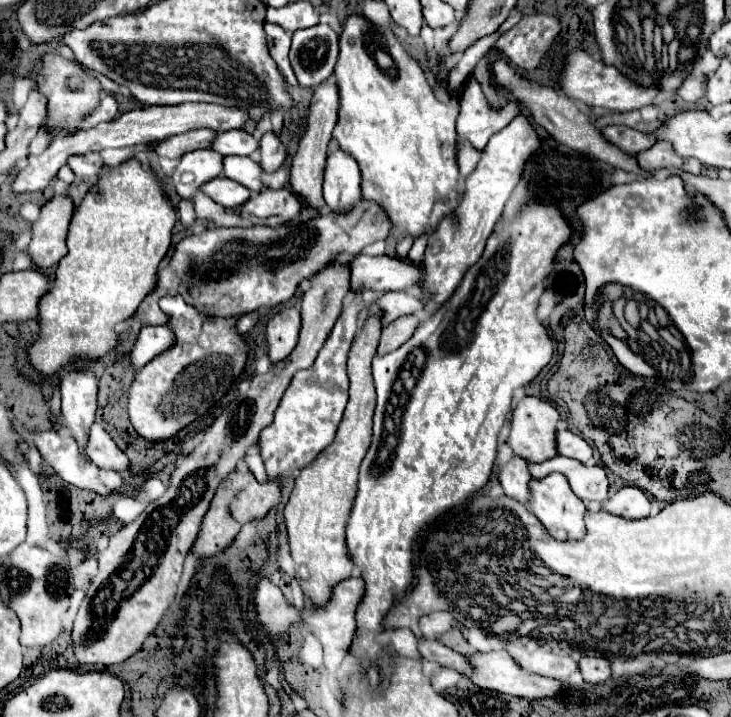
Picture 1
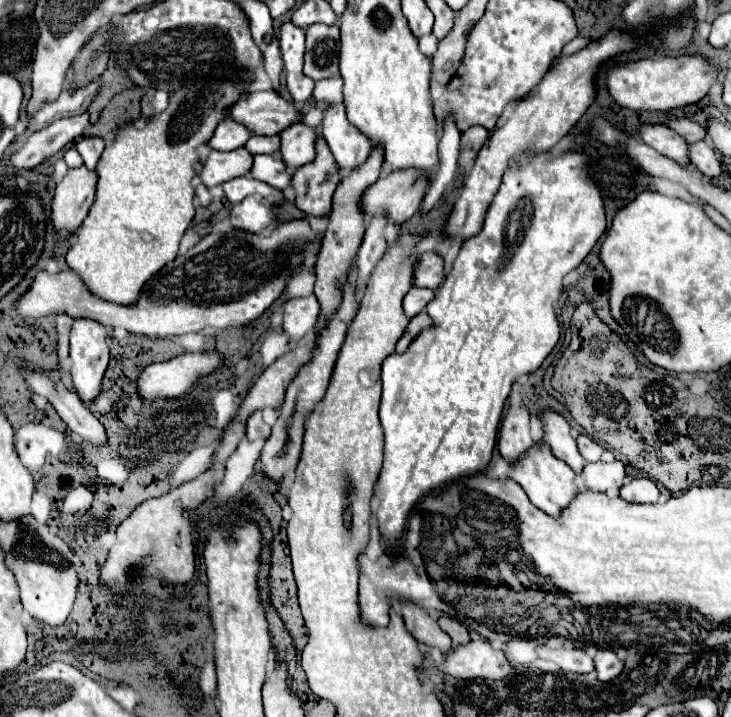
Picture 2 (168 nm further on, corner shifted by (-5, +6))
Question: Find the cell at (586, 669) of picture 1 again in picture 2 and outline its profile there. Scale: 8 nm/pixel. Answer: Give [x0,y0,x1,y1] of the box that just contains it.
[594,650,624,682]

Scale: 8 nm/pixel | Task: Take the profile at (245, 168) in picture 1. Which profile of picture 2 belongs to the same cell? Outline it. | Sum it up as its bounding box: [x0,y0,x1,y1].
[250,154,292,190]

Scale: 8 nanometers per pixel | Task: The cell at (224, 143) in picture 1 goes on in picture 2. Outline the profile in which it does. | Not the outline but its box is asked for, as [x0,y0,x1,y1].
[246,134,280,154]

